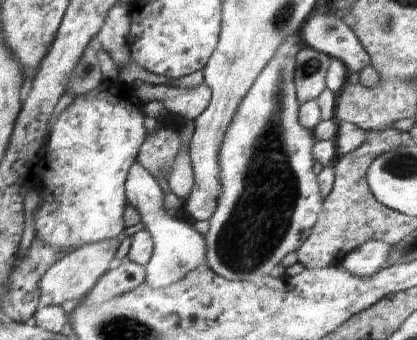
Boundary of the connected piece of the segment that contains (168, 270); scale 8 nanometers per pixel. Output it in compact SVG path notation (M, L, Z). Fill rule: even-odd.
M138 161L130 173L127 183L129 202L139 208L142 213L142 223L145 229L150 231L156 243L156 250L152 262L147 266L146 283L154 288L164 288L184 281L190 273L196 271L200 265L208 262L208 243L206 236L200 234L188 221L179 219L168 213L166 206L166 193L158 179L152 175L150 169L146 169Z

